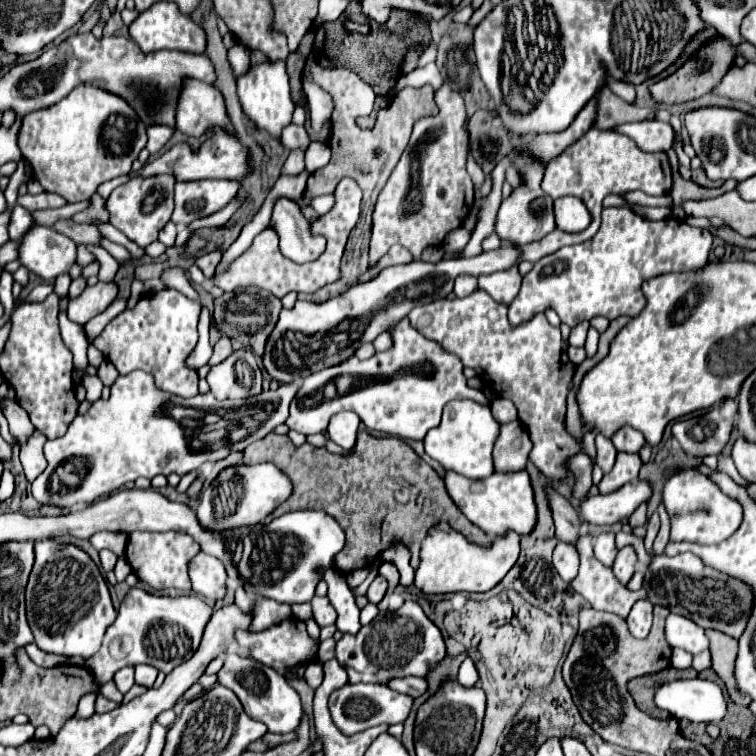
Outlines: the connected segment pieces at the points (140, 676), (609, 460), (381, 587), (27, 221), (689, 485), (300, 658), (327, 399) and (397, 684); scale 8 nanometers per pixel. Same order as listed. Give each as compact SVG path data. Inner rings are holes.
M141 664L134 666L134 680L136 680L136 684L142 684L142 686L150 688L154 684L156 676L158 676L158 670L150 665Z
M600 434L600 436L596 436L596 450L598 450L596 464L598 464L604 472L610 472L614 460L616 460L616 448L614 448L614 444L612 444L606 436Z
M376 576L374 582L370 584L368 592L366 592L366 598L368 598L372 604L378 604L378 602L384 598L386 588L388 588L388 582L386 582L382 576Z
M14 206L10 212L10 222L8 222L8 234L10 238L20 238L22 232L26 232L34 224L30 212L22 206Z
M684 470L672 476L664 484L664 504L672 520L670 540L674 542L696 542L696 544L718 544L736 532L742 520L742 508L730 496L726 498L720 488L712 488L712 482L694 470Z
M286 618L278 624L272 624L270 628L262 632L250 632L250 630L236 630L236 642L242 648L242 652L248 652L250 658L272 666L274 670L288 670L296 664L308 664L316 656L316 642L306 632L306 624L296 618Z
M400 320L392 330L392 346L388 350L376 352L368 360L350 356L338 366L324 368L304 378L296 400L290 404L286 426L306 436L318 434L326 430L332 414L350 410L360 416L368 430L384 432L402 440L422 440L428 430L440 424L442 408L450 400L470 398L488 404L480 390L468 388L462 368L458 354L424 338L408 324L408 320Z
M396 678L396 680L390 680L388 686L396 692L408 694L408 696L422 696L428 690L426 678Z

